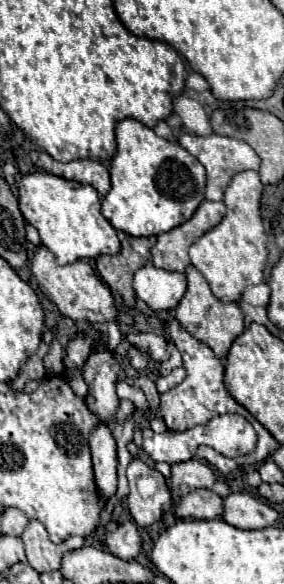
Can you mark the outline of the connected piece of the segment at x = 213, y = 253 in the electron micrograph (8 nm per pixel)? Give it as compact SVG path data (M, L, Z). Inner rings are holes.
M255 170L237 172L225 188L225 218L215 228L197 238L189 248L191 264L205 276L213 294L221 300L237 302L243 288L263 282L263 266L267 260L267 234L263 230L263 220L259 212L261 192L263 184L259 182L259 174Z

